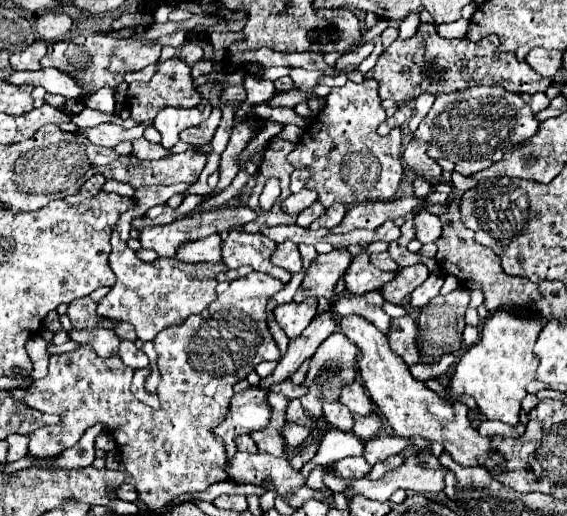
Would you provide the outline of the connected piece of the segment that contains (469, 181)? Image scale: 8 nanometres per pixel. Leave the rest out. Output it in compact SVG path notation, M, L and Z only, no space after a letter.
M453 172L453 186L455 186L455 188L459 188L459 190L469 190L469 188L473 188L475 184L477 184L477 180L475 180L475 178Z

